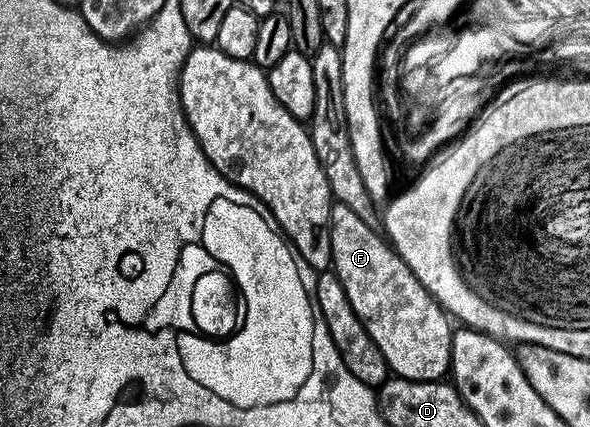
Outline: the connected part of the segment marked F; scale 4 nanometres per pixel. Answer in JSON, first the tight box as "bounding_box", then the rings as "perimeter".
{"bounding_box":[331,202,453,382],"perimeter":[[[335,202],[331,208],[331,266],[341,280],[341,288],[345,288],[345,296],[349,296],[349,304],[353,304],[353,312],[357,312],[357,320],[365,324],[365,332],[373,336],[373,344],[381,348],[381,356],[385,356],[387,369],[394,377],[437,382],[450,371],[453,322],[447,311],[425,289],[421,280],[413,276],[409,264],[401,260],[386,237],[379,230],[369,228],[353,208],[340,202]]]}

